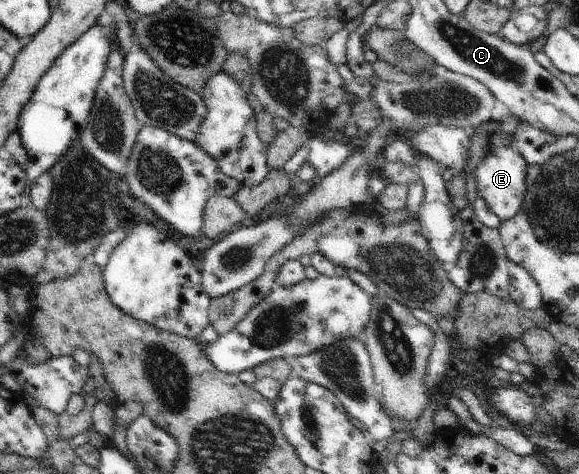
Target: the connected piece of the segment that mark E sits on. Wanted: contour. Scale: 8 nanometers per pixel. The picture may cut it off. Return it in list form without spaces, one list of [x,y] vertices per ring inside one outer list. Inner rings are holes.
[[[503,145],[503,148],[494,148],[473,173],[478,196],[485,199],[489,210],[495,213],[501,221],[511,220],[525,200],[528,189],[525,187],[528,162],[513,147]]]

